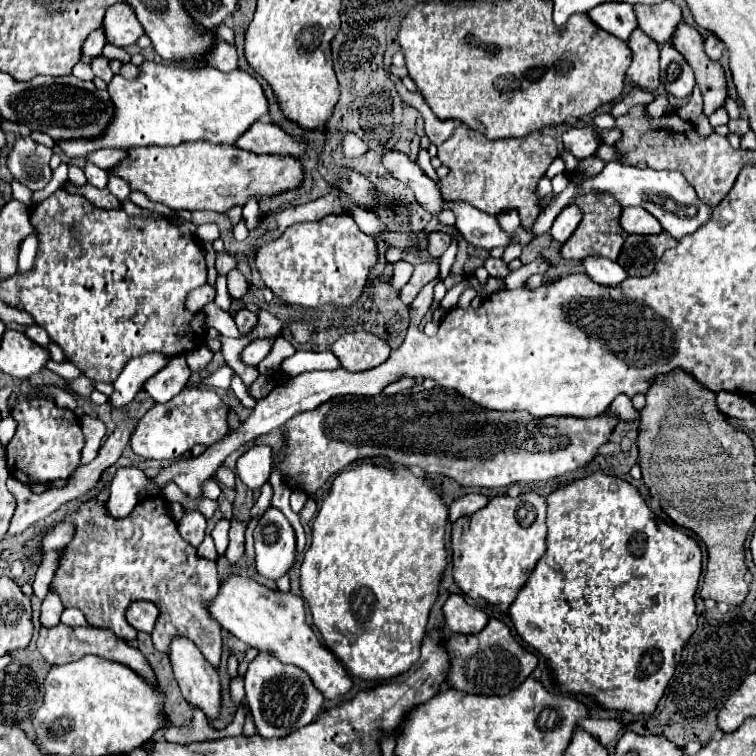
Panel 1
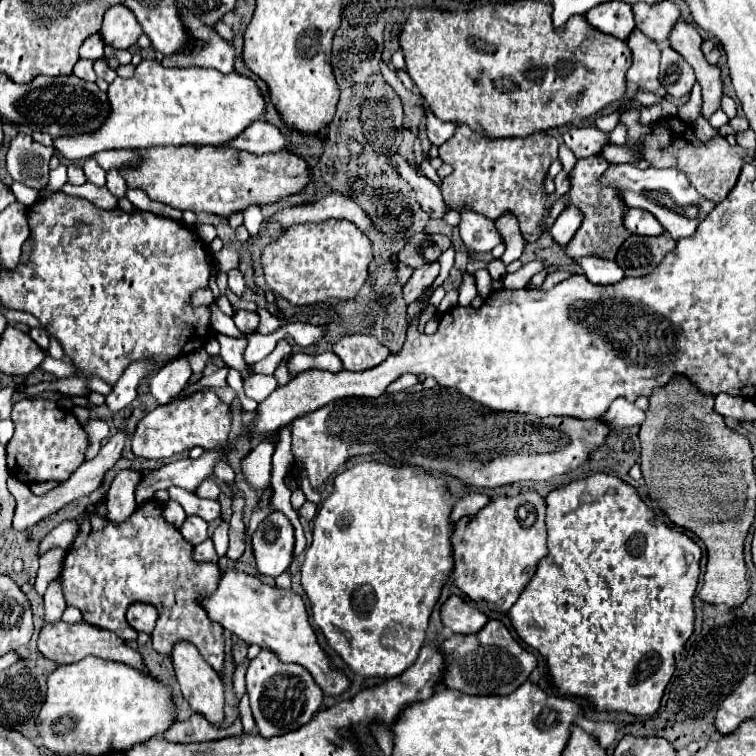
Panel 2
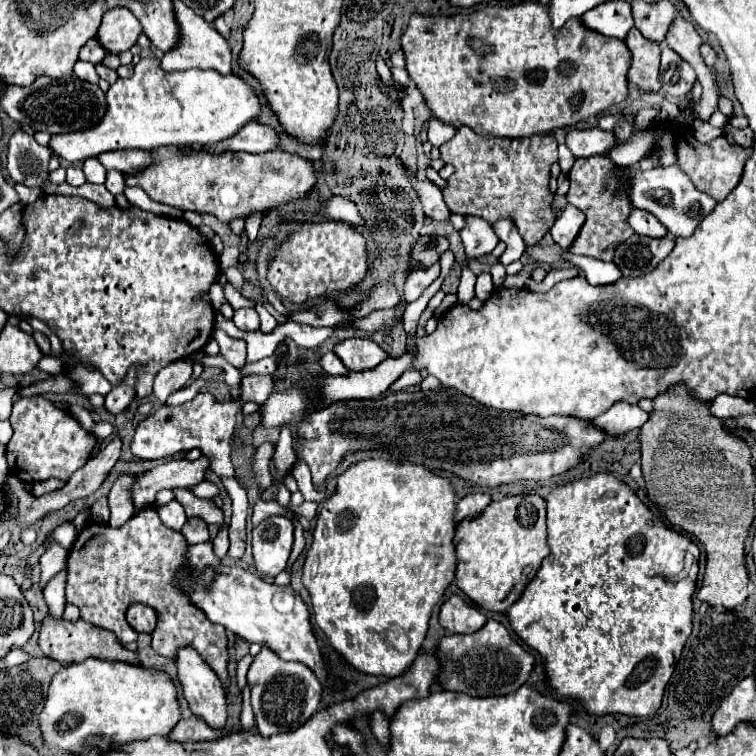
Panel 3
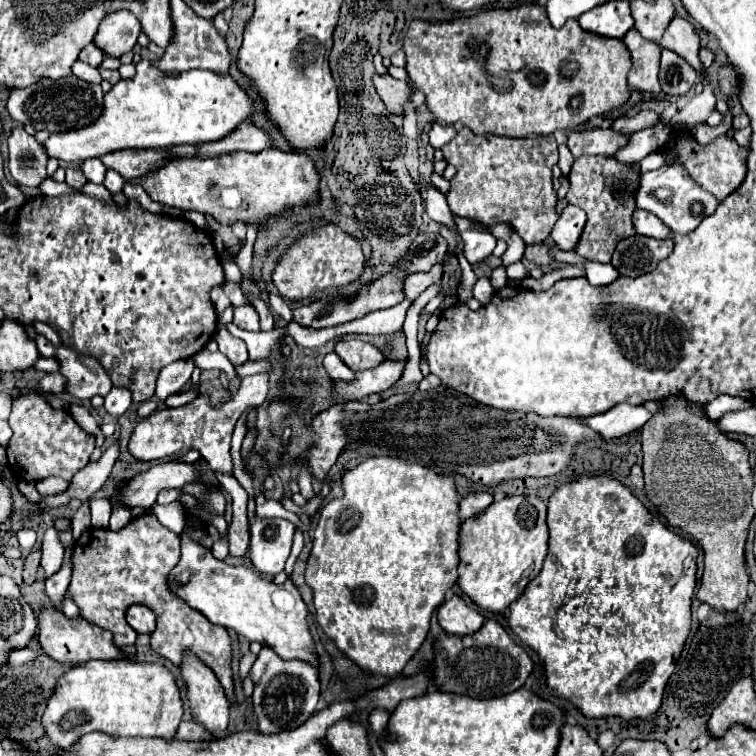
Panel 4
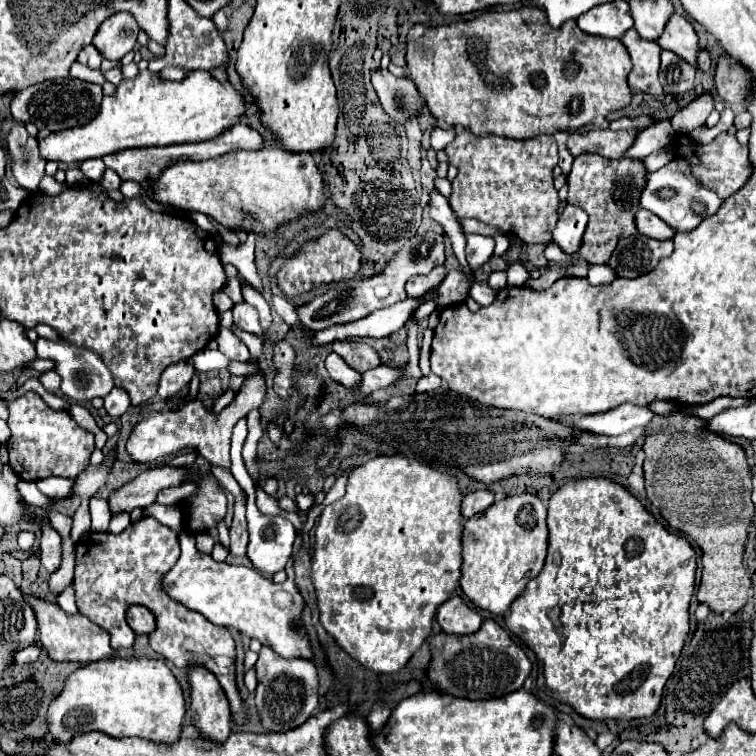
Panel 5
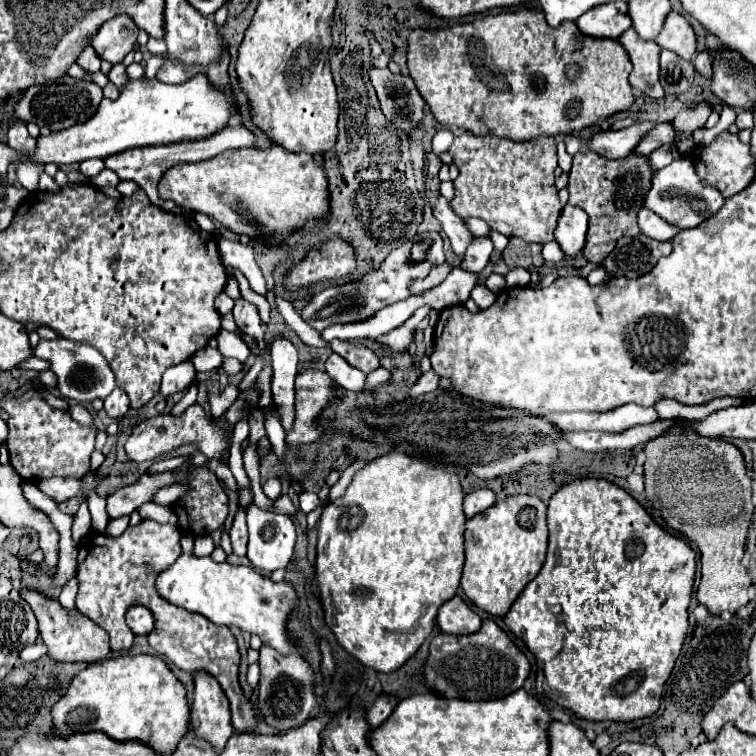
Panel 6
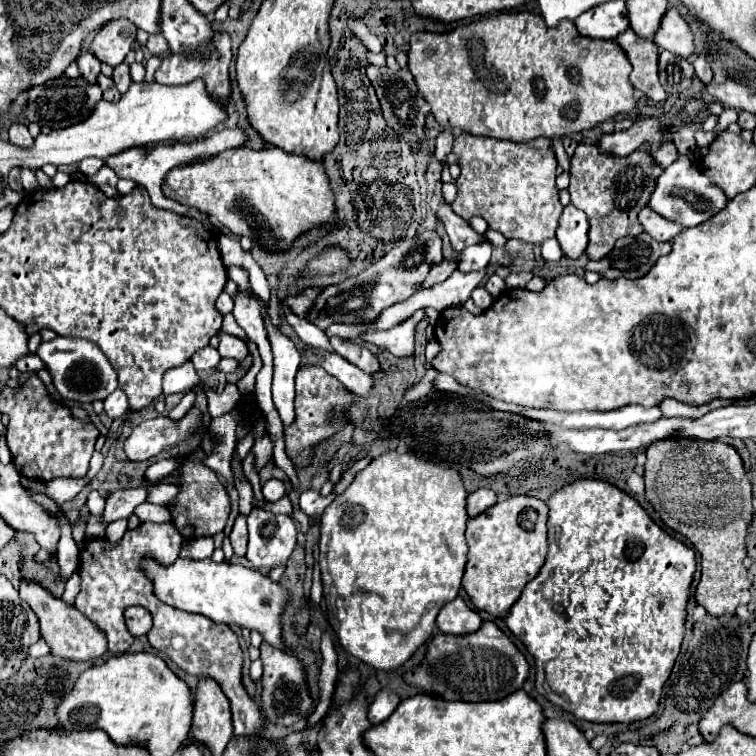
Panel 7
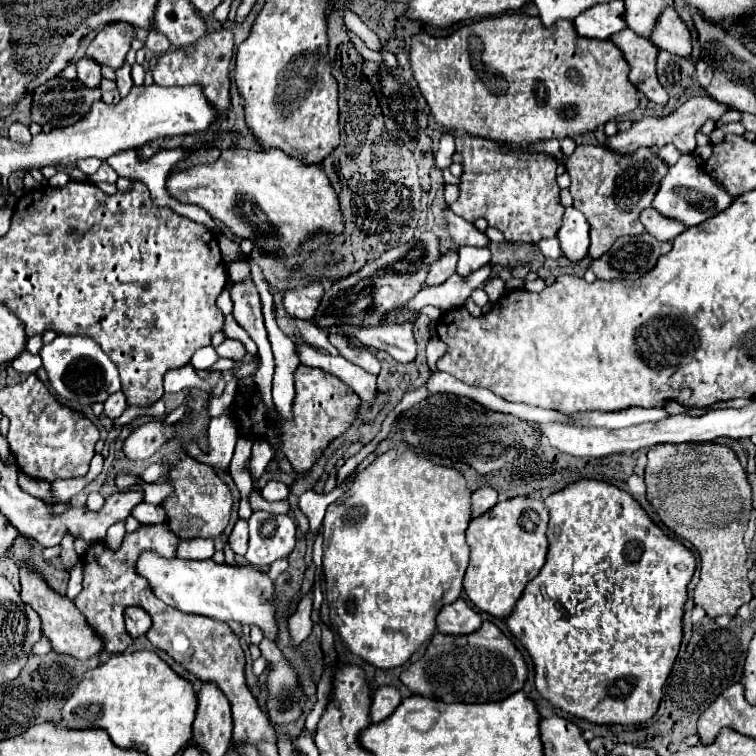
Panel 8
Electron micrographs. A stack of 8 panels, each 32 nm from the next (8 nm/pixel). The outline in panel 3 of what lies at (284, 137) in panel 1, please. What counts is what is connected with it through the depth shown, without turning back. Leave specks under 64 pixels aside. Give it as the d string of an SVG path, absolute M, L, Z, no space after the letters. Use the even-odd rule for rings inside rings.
M248 122L232 140L224 140L224 144L214 144L214 146L204 146L206 152L228 152L228 150L244 150L252 154L262 154L268 150L276 150L280 144L276 132L268 126L262 126L258 122Z

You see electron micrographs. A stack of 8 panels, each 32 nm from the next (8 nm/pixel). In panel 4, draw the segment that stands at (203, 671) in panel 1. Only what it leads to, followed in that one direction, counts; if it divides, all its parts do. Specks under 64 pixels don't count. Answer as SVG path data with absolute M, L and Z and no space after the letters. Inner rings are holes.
M186 652L182 678L188 688L190 712L194 722L204 726L204 730L210 732L214 738L228 736L230 702L216 674L208 666L204 666L192 652Z

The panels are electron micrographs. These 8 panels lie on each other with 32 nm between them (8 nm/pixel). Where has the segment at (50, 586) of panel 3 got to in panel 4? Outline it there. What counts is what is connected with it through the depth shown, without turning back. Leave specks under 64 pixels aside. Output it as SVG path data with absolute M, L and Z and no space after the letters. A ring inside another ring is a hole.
M66 546L64 548L64 564L62 564L62 568L46 580L46 594L50 596L52 606L56 610L60 610L60 600L62 600L64 592L68 590L70 576L72 576L72 546Z

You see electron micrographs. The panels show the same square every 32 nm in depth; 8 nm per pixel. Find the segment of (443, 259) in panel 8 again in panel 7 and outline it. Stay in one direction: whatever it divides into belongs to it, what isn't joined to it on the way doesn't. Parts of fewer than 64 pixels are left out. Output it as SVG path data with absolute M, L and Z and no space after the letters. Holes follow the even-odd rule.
M444 258L440 264L434 264L434 266L430 268L430 274L428 274L428 278L424 280L422 288L430 288L430 286L434 286L434 284L444 282L454 270L456 270L456 258Z

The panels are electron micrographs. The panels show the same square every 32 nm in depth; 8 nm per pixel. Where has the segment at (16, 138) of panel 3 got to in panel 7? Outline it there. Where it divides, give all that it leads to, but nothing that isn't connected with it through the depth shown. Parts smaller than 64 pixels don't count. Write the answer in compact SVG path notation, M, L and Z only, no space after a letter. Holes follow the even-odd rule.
M12 124L10 126L10 142L16 146L22 146L22 148L28 148L28 146L32 146L34 138L30 136L30 132L24 124ZM20 168L20 182L22 182L26 192L38 188L38 182L36 182L36 176L34 176L32 168Z

